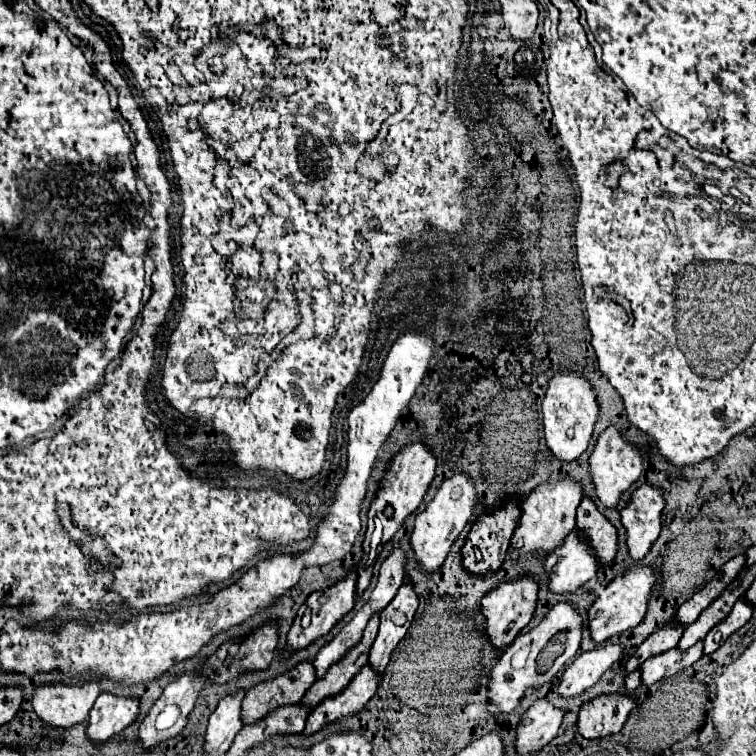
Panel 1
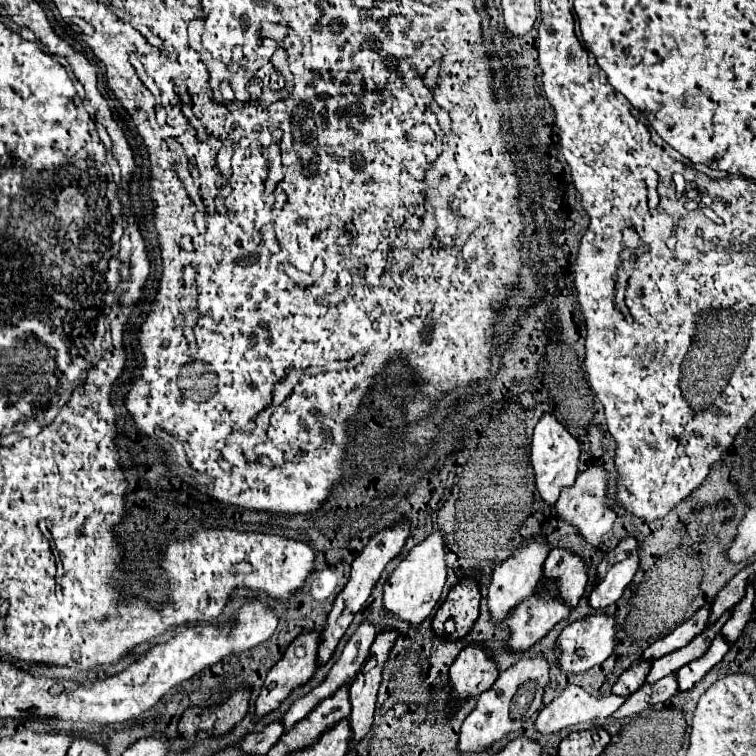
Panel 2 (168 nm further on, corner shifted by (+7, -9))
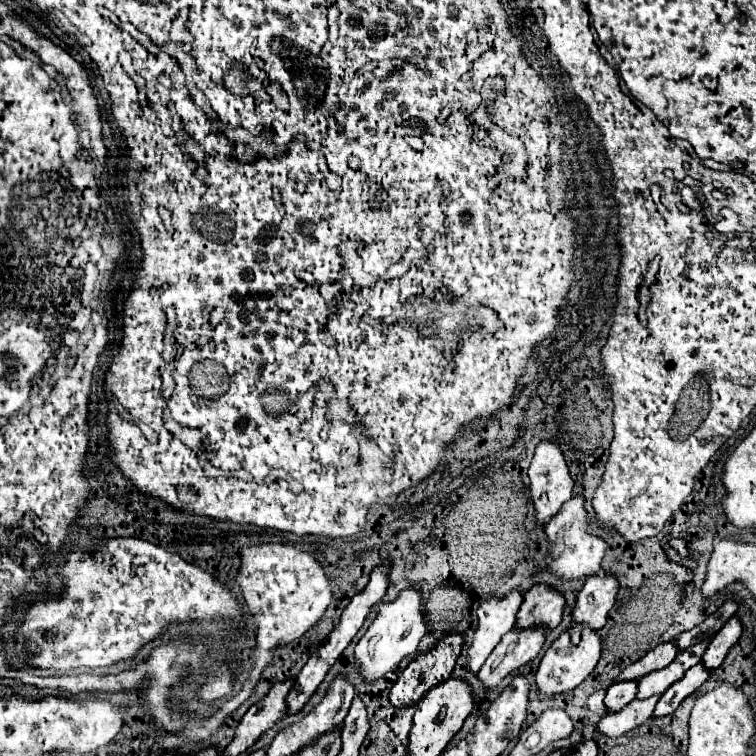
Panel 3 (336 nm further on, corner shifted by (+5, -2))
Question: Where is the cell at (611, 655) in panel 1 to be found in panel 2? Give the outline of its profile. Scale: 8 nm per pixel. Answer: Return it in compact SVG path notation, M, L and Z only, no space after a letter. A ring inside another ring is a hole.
M569 685L559 697L553 699L551 705L539 713L535 719L535 731L551 735L583 721L605 719L617 709L617 701L595 701L595 697L585 693L581 687Z

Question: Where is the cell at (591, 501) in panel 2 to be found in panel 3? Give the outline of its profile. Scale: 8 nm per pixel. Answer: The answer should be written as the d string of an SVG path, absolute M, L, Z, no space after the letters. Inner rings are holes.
M583 492L575 494L563 508L561 512L551 518L545 526L547 538L549 538L549 556L553 558L551 570L563 578L575 578L583 580L587 574L597 574L601 558L605 554L605 540L597 536L591 530L591 516L585 510L585 496Z

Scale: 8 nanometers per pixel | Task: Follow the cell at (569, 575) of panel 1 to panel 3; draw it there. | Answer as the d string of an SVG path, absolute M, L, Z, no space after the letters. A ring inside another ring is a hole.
M541 624L517 630L511 628L491 652L477 676L485 682L489 690L493 690L509 672L517 672L539 654L545 642L545 634L547 630Z

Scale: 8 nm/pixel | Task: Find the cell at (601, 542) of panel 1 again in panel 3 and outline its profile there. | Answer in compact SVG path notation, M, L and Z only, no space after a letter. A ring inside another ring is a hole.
M535 584L525 592L523 606L517 614L517 628L527 628L531 624L543 624L547 630L555 628L565 610L565 594L549 584Z

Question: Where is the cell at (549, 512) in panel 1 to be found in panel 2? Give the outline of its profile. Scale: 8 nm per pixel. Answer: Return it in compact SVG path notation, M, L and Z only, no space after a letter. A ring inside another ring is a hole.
M535 537L533 543L527 543L523 545L521 549L515 549L513 551L513 557L499 563L495 569L493 569L493 579L491 579L491 585L489 585L489 603L487 603L487 609L489 609L489 615L491 615L491 621L493 625L499 625L503 619L507 619L511 615L511 611L525 599L529 597L529 593L533 593L533 589L537 587L541 575L543 575L543 563L545 563L545 557L549 555L549 547L547 547L547 541L545 537Z

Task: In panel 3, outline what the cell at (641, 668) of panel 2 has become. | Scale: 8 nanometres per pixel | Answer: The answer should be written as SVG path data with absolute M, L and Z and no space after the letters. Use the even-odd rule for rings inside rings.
M623 680L623 682L615 682L607 688L607 708L609 712L621 710L623 706L627 706L633 698L637 696L637 680Z

